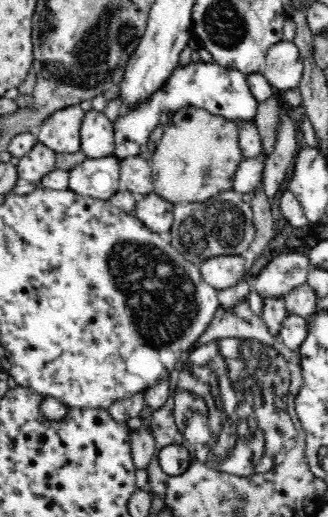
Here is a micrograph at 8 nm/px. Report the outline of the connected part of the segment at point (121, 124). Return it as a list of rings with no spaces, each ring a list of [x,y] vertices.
[[[189,62],[184,66],[177,66],[161,87],[152,93],[146,100],[137,104],[130,112],[119,116],[112,124],[116,141],[114,155],[121,161],[137,157],[145,153],[152,146],[149,138],[159,132],[159,117],[163,111],[173,114],[183,107],[198,107],[211,115],[224,117],[229,121],[235,119],[253,120],[256,114],[258,101],[251,93],[246,74],[237,68],[226,68],[215,62]]]

